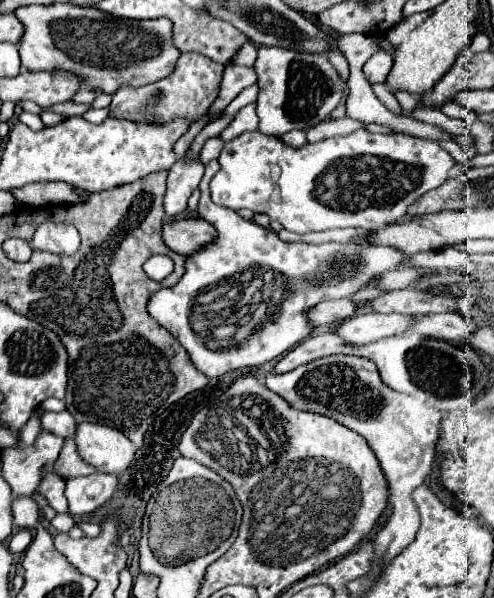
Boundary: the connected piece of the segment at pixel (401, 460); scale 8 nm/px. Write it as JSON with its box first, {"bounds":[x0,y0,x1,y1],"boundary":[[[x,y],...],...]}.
{"bounds":[264,356,440,562],"boundary":[[[358,356],[318,358],[286,374],[272,372],[266,376],[264,384],[268,390],[284,398],[292,408],[334,418],[336,422],[346,424],[346,428],[366,438],[368,446],[378,456],[380,468],[388,482],[388,496],[392,504],[392,516],[374,540],[376,556],[378,562],[394,558],[402,548],[406,548],[406,544],[414,540],[420,528],[420,514],[412,500],[412,492],[430,474],[438,440],[438,434],[430,430],[420,434],[420,424],[426,424],[426,418],[440,418],[440,412],[416,402],[406,394],[390,390],[386,384],[382,384],[374,362]]]}

